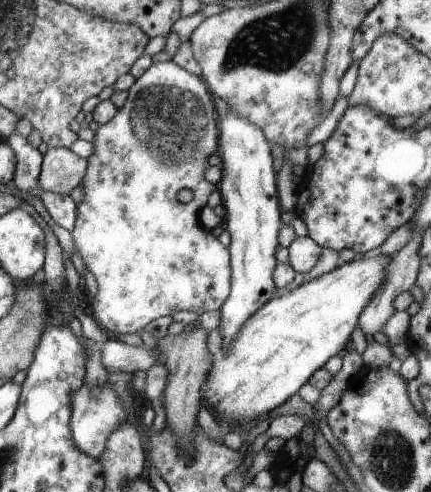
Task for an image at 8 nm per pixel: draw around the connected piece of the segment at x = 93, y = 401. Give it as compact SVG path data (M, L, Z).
M104 384L102 387L92 387L92 385L82 385L72 393L70 399L70 418L68 429L70 429L70 439L76 451L92 457L98 457L104 451L106 437L114 429L120 428L120 423L127 421L128 413L124 410L122 401L116 397L110 384Z

